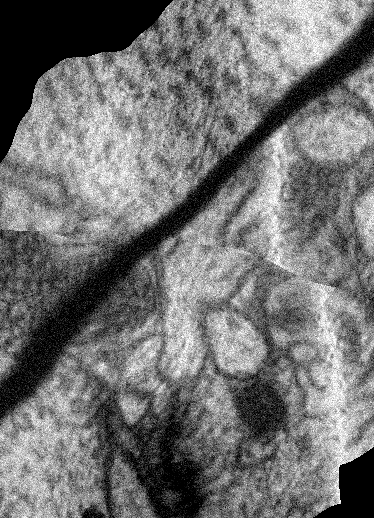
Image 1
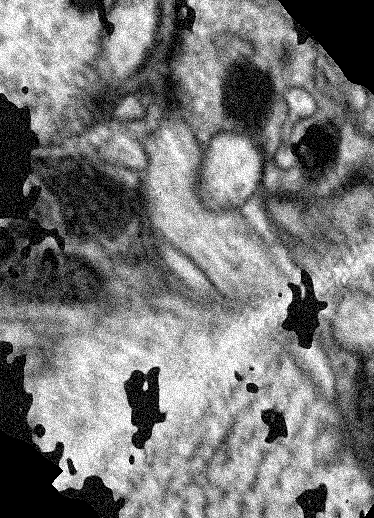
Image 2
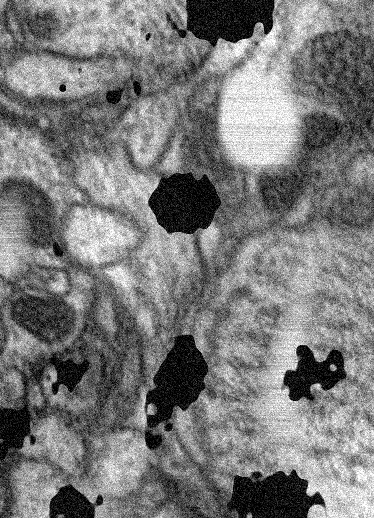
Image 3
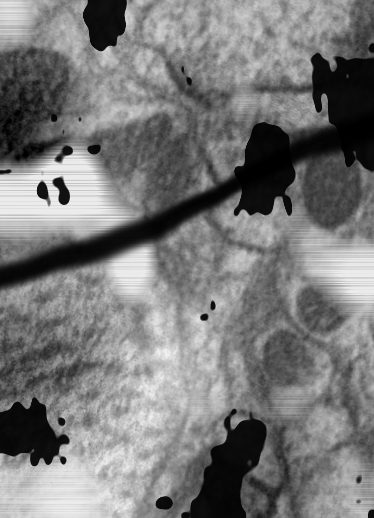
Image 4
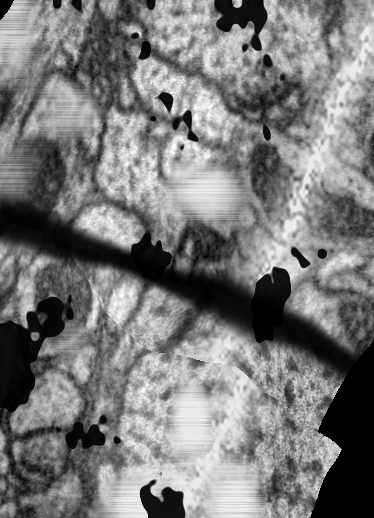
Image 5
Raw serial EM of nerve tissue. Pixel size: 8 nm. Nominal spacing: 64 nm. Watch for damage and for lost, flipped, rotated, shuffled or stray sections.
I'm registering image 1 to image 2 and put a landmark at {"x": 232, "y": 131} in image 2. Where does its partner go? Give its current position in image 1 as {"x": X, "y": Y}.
{"x": 239, "y": 375}

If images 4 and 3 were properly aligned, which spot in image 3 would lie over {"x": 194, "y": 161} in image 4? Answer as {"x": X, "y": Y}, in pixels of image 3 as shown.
{"x": 189, "y": 137}

